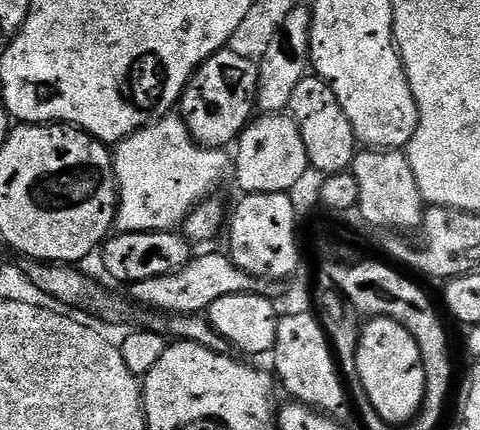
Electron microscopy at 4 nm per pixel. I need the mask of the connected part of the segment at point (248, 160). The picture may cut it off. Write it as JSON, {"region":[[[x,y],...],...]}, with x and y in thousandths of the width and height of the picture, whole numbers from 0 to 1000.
{"region":[[[546,265],[523,277],[492,328],[494,344],[496,356],[483,363],[483,419],[488,409],[504,451],[602,449],[646,391],[633,321],[625,321],[625,302],[602,265]]]}

